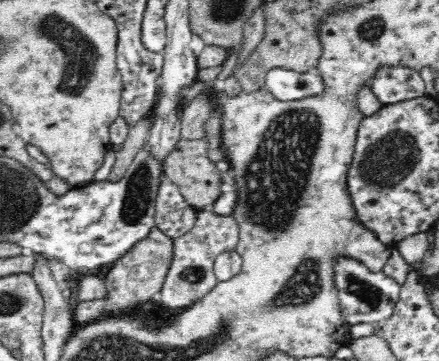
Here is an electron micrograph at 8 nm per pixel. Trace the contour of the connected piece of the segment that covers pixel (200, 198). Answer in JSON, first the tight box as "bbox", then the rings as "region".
{"bbox":[162,137,222,210],"region":[[[181,137],[162,161],[165,180],[174,183],[181,190],[185,200],[198,210],[211,208],[221,195],[219,192],[222,183],[220,171],[206,153],[207,142],[204,139],[189,140]]]}

